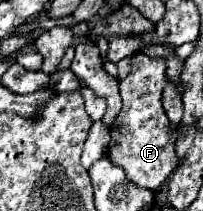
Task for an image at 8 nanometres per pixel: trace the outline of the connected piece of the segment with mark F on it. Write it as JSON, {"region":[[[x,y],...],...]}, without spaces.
{"region":[[[138,51],[130,59],[130,73],[120,81],[122,109],[110,127],[110,145],[108,157],[112,163],[124,169],[126,177],[140,189],[158,191],[168,175],[176,167],[176,141],[182,135],[182,125],[176,129],[170,127],[170,121],[162,109],[160,93],[164,89],[166,77],[166,59],[150,57],[144,51]]]}

